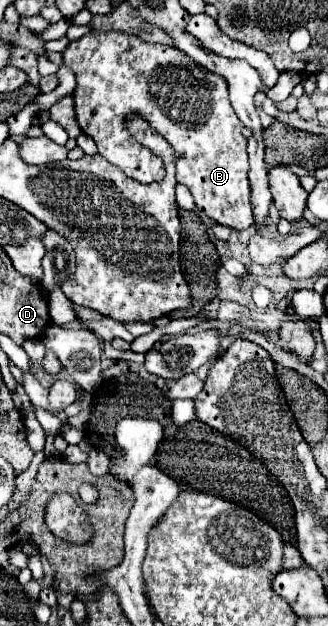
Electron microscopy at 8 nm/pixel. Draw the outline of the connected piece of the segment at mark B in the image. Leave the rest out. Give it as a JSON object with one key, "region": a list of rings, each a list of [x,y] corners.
{"region":[[[90,32],[82,36],[80,40],[74,40],[66,46],[62,52],[64,66],[68,66],[76,76],[76,90],[74,90],[74,102],[76,102],[76,120],[84,134],[88,134],[96,146],[98,152],[118,166],[126,176],[150,184],[158,182],[166,176],[162,160],[158,160],[148,148],[138,144],[136,140],[126,140],[126,128],[122,124],[124,116],[130,112],[142,114],[166,140],[172,144],[176,152],[176,180],[184,184],[190,194],[194,196],[196,208],[226,226],[232,226],[234,230],[242,230],[252,226],[252,208],[250,208],[250,186],[248,186],[248,152],[246,152],[246,138],[242,136],[244,124],[236,116],[232,102],[228,98],[228,82],[224,76],[214,74],[206,68],[200,68],[196,62],[188,60],[178,48],[162,46],[162,44],[150,44],[144,42],[138,36],[132,36],[128,32]]]}

